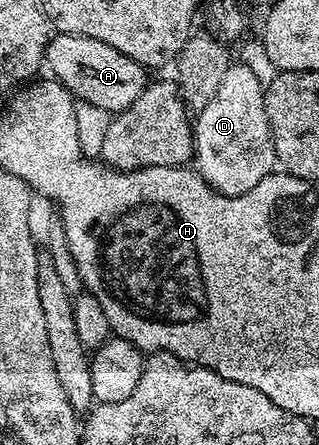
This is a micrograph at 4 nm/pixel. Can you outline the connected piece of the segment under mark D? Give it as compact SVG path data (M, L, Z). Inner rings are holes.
M232 64L225 72L225 76L221 76L221 85L214 93L213 100L209 100L209 104L205 104L205 108L201 108L194 115L193 166L219 194L230 198L241 196L249 192L249 188L257 188L257 184L261 184L261 180L265 180L265 176L269 176L276 169L275 145L271 139L271 129L263 107L264 89L257 76L249 72L249 68L245 68L242 64Z

